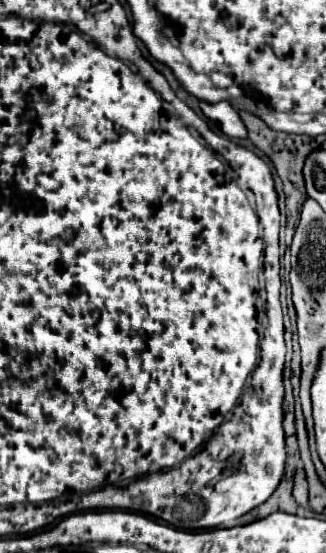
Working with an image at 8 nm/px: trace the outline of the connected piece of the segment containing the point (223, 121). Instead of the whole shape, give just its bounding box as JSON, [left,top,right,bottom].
[200,100,246,138]

